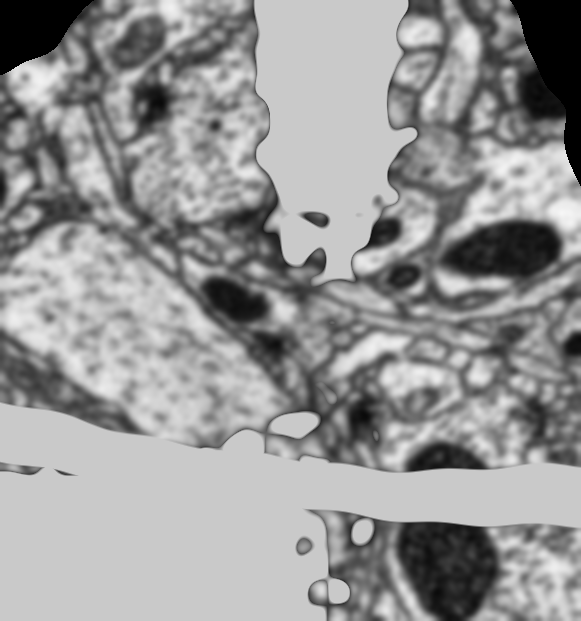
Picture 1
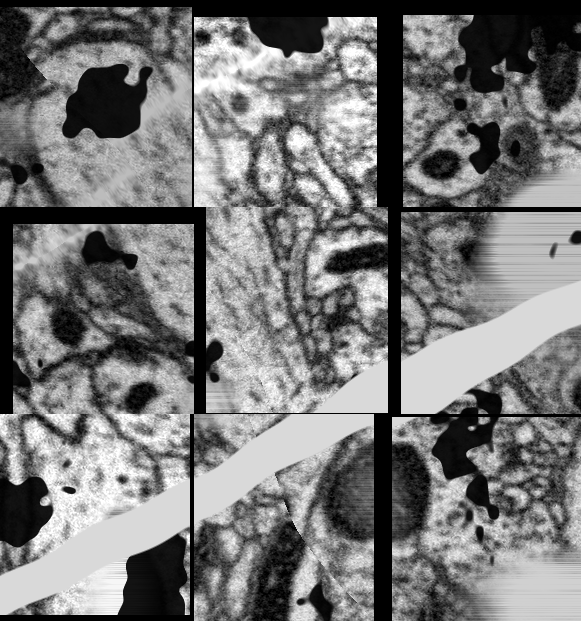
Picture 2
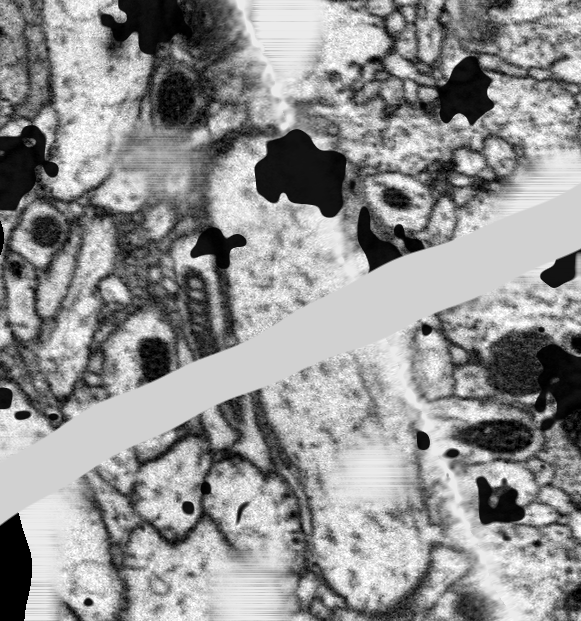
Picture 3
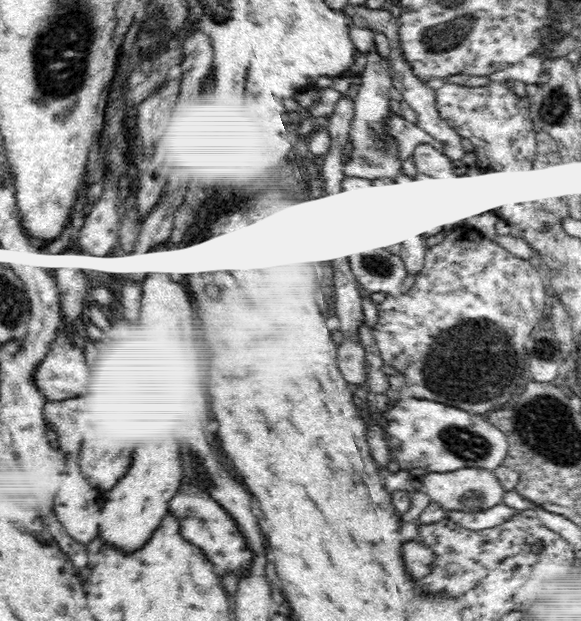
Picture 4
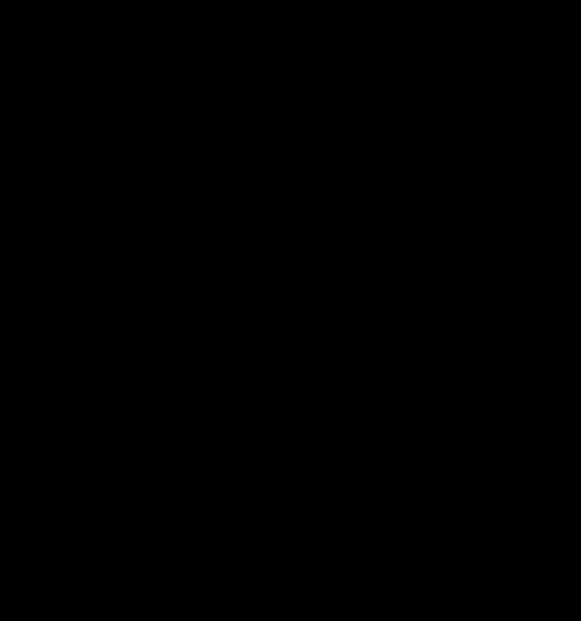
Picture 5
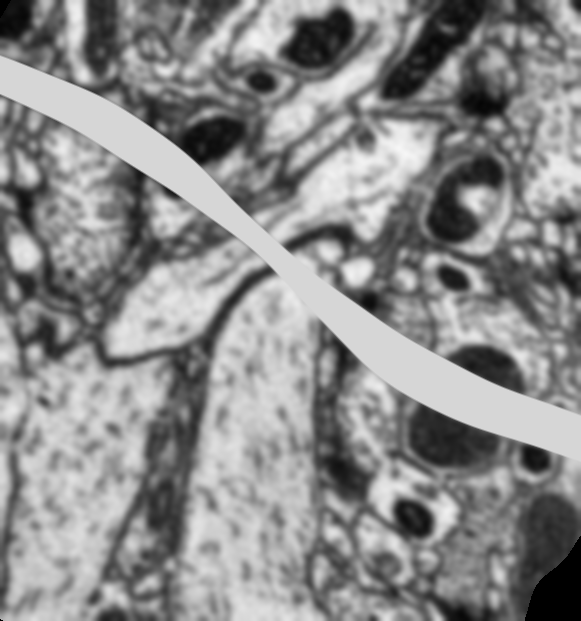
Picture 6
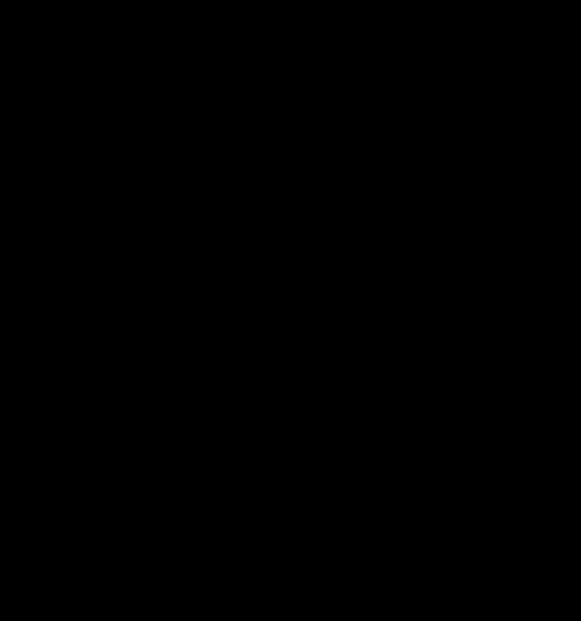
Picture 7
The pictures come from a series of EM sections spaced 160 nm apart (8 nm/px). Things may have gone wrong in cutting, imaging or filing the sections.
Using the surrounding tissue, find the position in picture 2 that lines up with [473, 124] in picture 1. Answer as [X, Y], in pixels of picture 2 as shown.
[541, 101]

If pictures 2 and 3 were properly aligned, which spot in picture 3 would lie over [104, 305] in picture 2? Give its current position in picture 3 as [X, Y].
[181, 355]

